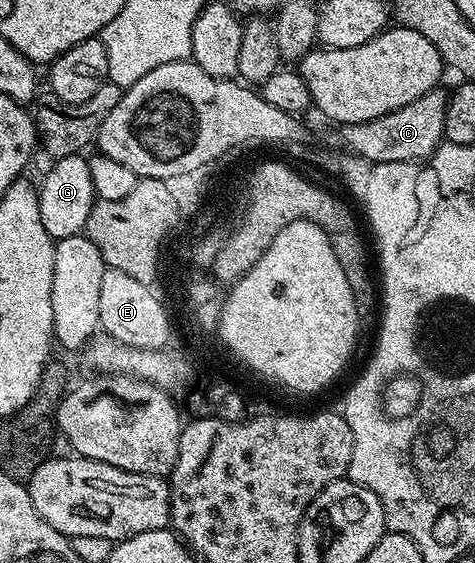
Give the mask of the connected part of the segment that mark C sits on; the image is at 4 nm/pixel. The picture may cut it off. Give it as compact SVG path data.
M436 87L425 91L421 99L413 99L397 111L389 111L375 119L342 126L343 141L352 154L372 163L418 163L427 160L440 145L444 144L445 111L448 90Z

